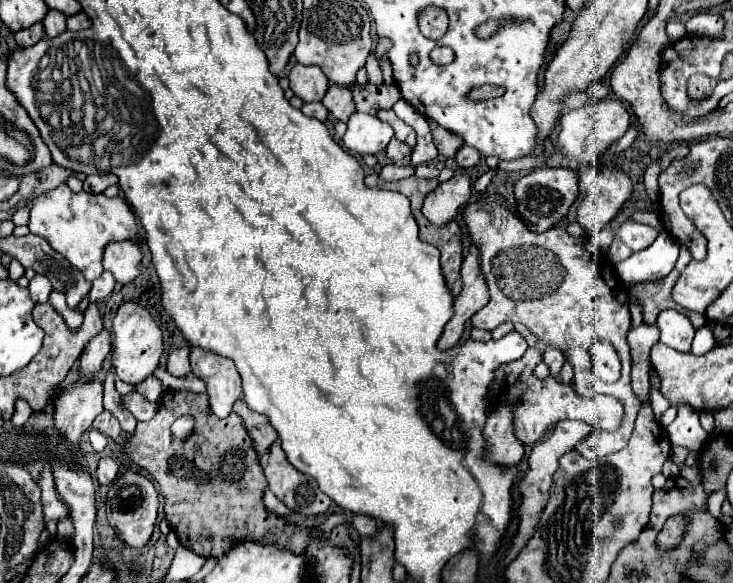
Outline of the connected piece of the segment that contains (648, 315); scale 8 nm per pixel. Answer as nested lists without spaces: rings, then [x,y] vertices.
[[[673,271],[673,273],[669,273],[667,277],[659,279],[659,281],[633,285],[633,295],[639,299],[639,303],[643,307],[645,323],[655,323],[661,309],[681,311],[681,305],[677,305],[671,299],[671,289],[673,289],[677,277],[679,277],[679,271]]]

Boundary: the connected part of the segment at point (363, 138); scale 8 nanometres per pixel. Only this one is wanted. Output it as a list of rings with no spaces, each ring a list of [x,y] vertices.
[[[353,113],[347,121],[347,131],[343,135],[343,145],[359,155],[375,155],[385,149],[393,129],[381,119],[367,113]]]

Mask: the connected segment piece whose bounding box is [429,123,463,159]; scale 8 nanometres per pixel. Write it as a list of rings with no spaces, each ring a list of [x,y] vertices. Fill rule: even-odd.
[[[429,123],[429,125],[431,125],[433,139],[435,139],[435,145],[437,145],[439,153],[441,153],[443,157],[447,157],[447,159],[453,159],[455,153],[459,151],[459,147],[463,145],[463,141],[461,141],[457,135],[453,135],[451,131],[445,131],[445,129],[437,127],[435,123]]]

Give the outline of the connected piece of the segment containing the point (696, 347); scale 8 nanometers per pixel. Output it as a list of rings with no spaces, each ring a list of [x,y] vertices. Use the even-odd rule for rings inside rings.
[[[703,325],[703,327],[697,329],[697,333],[695,333],[691,353],[693,353],[693,355],[703,355],[703,353],[707,353],[709,349],[713,349],[715,343],[717,343],[717,341],[715,341],[715,337],[713,337],[713,331],[711,331],[707,325]]]

